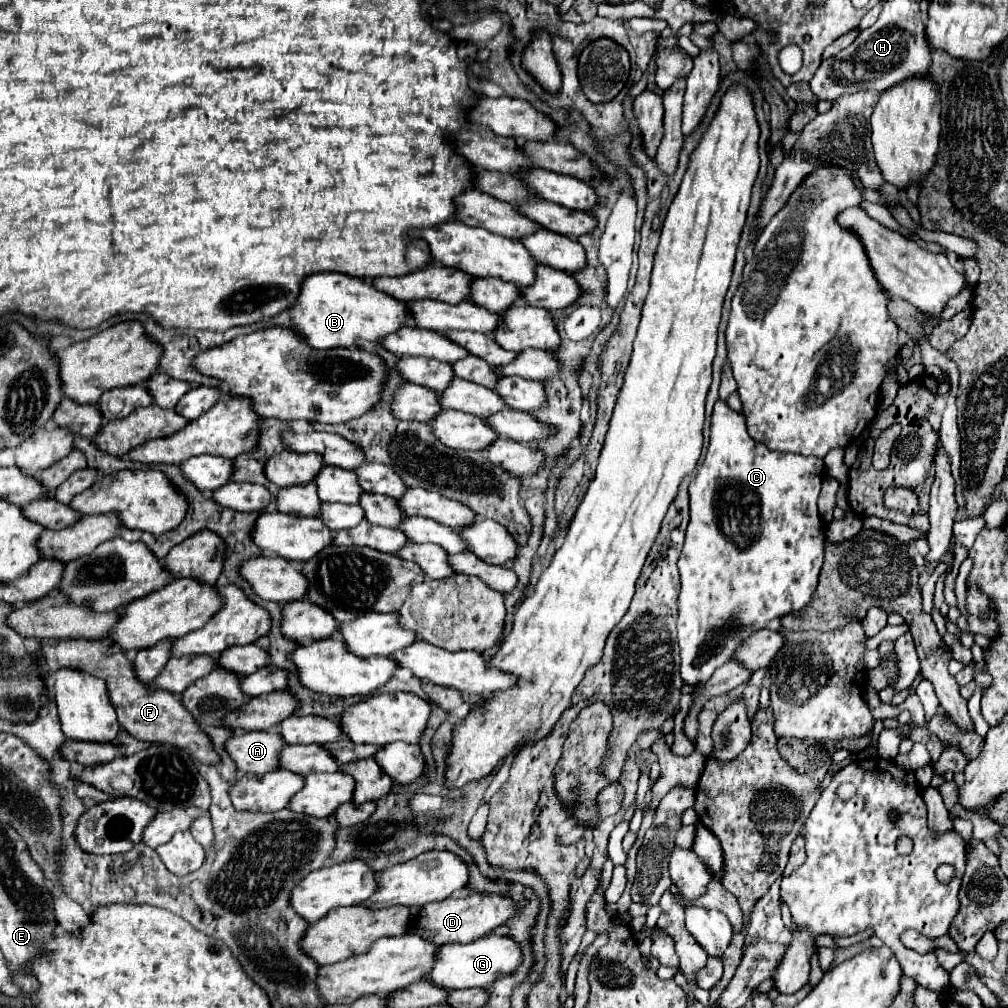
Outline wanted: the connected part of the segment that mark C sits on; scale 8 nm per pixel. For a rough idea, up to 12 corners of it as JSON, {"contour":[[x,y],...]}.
{"contour":[[714,405],[678,559],[684,683],[812,601],[823,459]]}

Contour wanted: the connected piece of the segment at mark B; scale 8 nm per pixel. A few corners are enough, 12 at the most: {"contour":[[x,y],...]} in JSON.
{"contour":[[316,273],[288,311],[316,349],[380,341],[408,319],[360,277]]}

